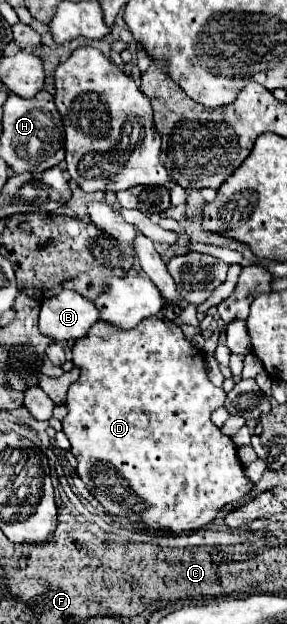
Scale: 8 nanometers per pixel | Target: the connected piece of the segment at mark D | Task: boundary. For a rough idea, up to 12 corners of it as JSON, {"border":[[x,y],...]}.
{"border":[[75,340],[63,432],[107,514],[201,530],[251,488],[205,352]]}

